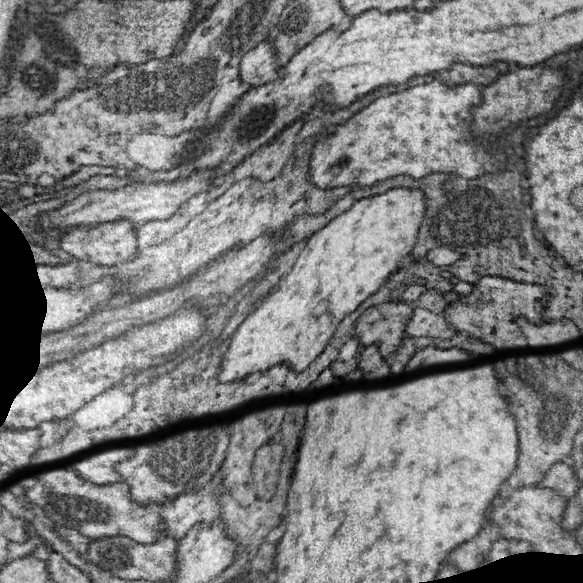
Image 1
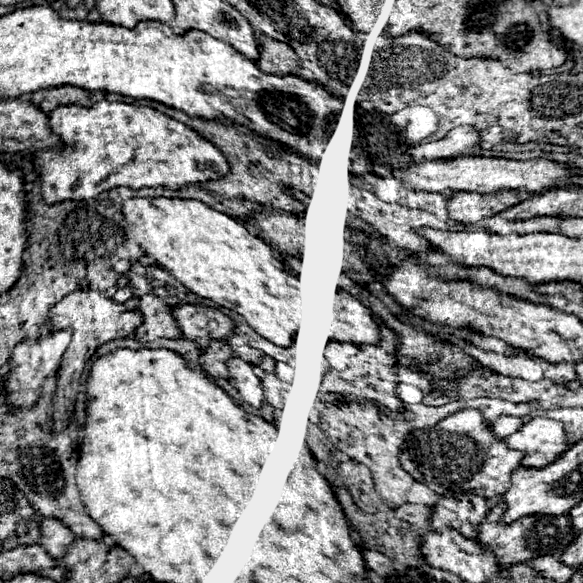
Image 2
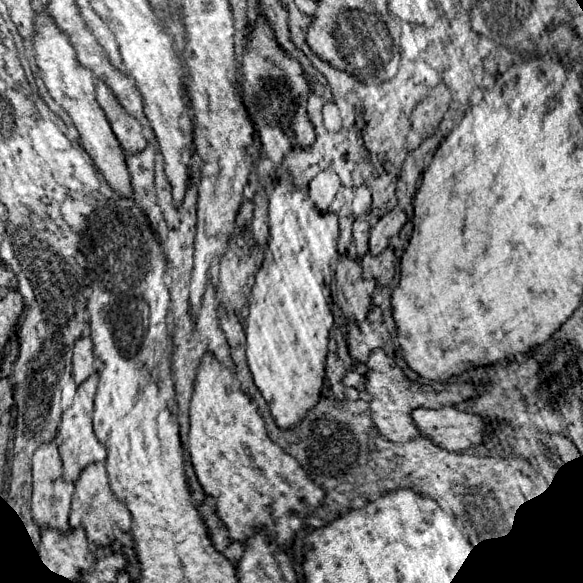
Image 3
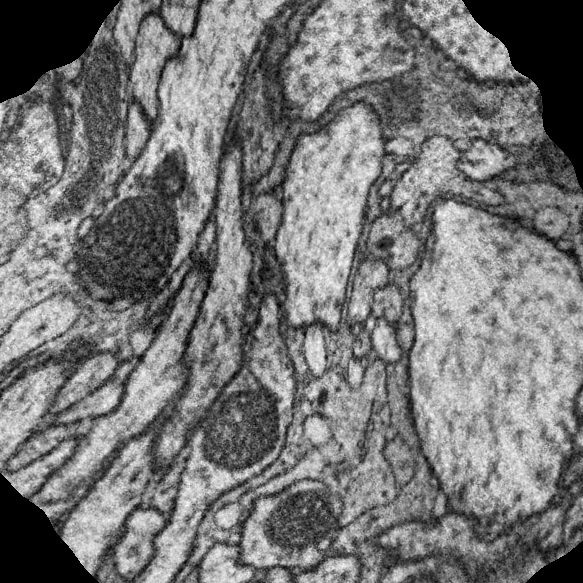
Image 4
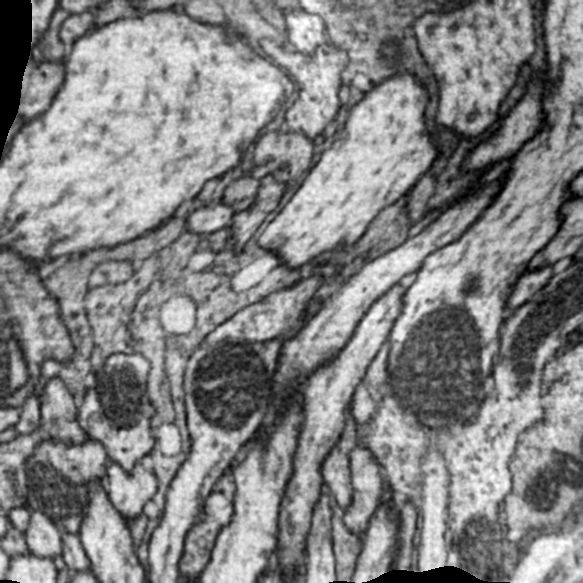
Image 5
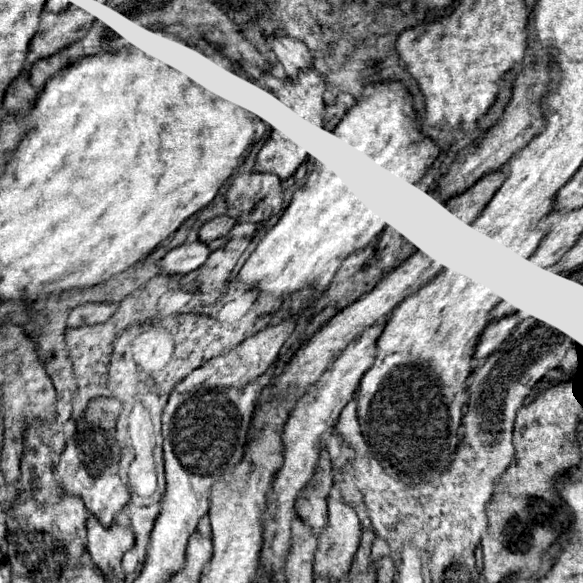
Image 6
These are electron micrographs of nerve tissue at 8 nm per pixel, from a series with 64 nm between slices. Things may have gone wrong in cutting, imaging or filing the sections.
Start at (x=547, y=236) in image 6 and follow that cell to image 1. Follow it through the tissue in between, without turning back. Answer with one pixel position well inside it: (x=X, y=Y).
(x=314, y=10)

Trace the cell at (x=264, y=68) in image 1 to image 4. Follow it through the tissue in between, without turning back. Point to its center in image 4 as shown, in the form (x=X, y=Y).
(x=138, y=124)

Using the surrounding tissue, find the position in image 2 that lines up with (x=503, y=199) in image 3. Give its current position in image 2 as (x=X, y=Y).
(x=221, y=502)

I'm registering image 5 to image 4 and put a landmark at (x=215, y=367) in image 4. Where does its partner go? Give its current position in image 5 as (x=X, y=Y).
(x=297, y=367)

